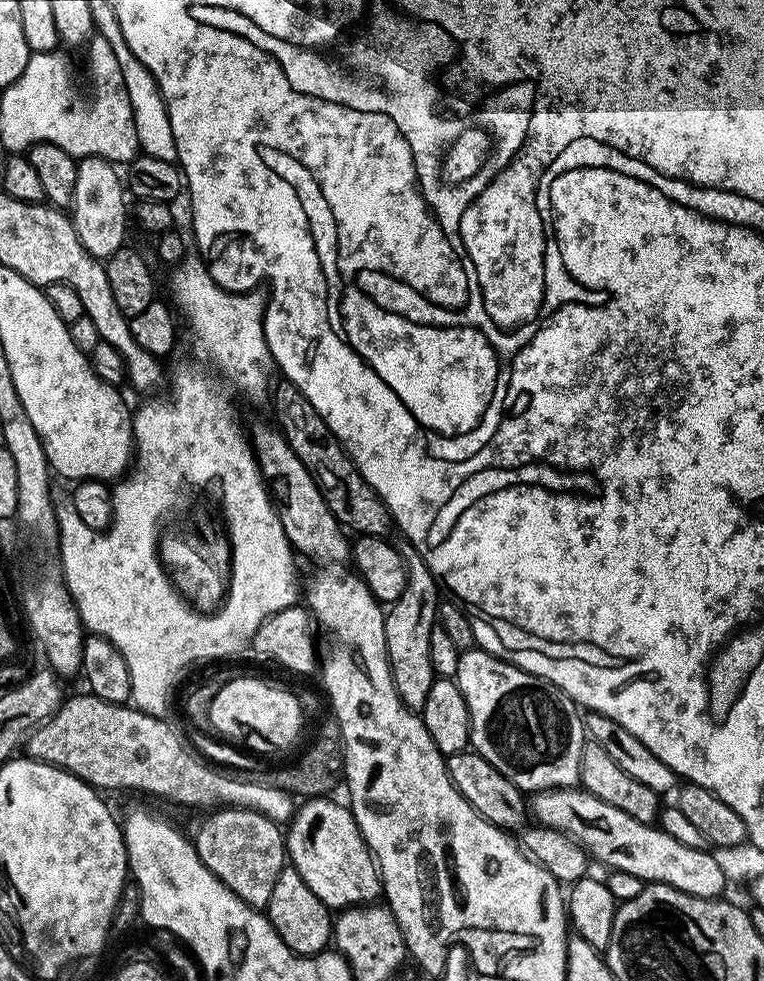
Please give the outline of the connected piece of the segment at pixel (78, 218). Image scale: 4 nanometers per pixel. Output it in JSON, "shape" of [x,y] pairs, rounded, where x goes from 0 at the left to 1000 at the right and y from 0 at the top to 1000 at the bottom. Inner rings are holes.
{"shape":[[[109,159],[101,164],[98,175],[97,198],[92,209],[92,223],[98,231],[111,255],[130,265],[139,265],[161,252],[165,241],[165,194],[161,182],[153,177],[153,170],[145,164],[134,162],[132,159]]]}

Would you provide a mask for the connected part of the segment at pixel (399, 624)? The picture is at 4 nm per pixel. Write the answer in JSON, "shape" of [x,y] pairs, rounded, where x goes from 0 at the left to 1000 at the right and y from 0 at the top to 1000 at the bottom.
{"shape":[[[527,544],[520,545],[516,554],[534,578],[534,588],[526,610],[510,617],[503,630],[508,678],[521,712],[538,726],[548,728],[558,720],[563,699],[573,692],[563,675],[563,642],[573,636],[573,617],[579,612],[579,603],[573,598],[572,587],[558,577],[545,558]]]}

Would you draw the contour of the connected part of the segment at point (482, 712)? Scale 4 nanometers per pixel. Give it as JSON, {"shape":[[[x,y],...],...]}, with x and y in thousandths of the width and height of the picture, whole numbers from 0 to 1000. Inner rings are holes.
{"shape":[[[627,659],[603,664],[599,671],[599,683],[594,692],[599,703],[605,703],[605,712],[610,712],[610,724],[615,724],[616,761],[627,771],[636,773],[636,777],[641,777],[641,781],[647,781],[658,791],[668,793],[668,797],[673,797],[673,801],[678,801],[681,806],[687,809],[716,807],[720,803],[753,803],[758,800],[759,778],[762,777],[762,765],[767,757],[767,743],[764,741],[760,723],[740,705],[730,703],[717,693],[704,691],[699,687],[694,687],[668,675],[653,673],[649,669],[643,669],[640,665],[635,665]]]}

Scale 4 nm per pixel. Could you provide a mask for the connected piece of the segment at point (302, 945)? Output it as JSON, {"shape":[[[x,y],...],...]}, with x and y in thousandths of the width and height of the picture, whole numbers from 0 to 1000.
{"shape":[[[373,883],[369,891],[364,891],[348,933],[369,960],[390,975],[416,975],[436,961],[436,931],[419,918],[416,911],[395,899],[395,891],[390,891],[387,885]]]}

